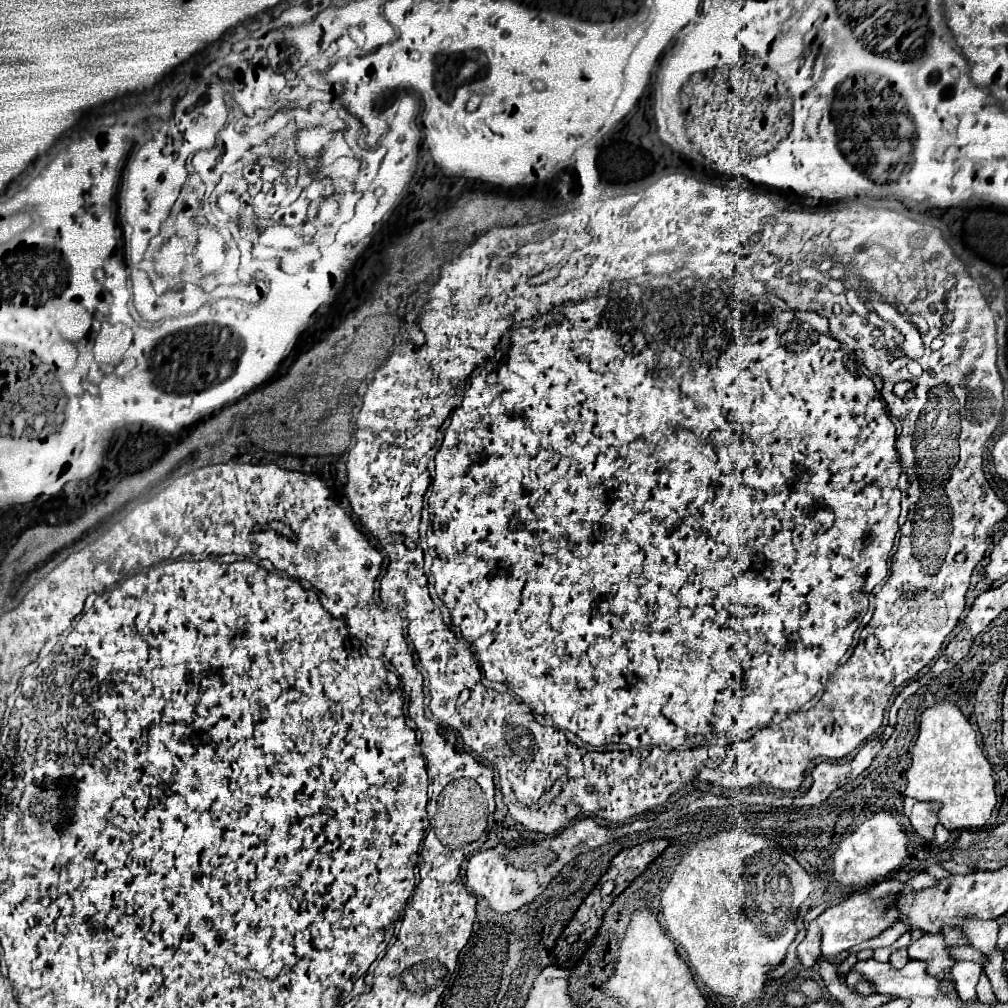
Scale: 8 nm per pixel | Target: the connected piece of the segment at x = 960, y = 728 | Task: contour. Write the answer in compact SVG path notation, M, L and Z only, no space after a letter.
M948 701L928 707L922 713L920 733L912 751L912 765L906 771L906 795L918 801L940 803L938 821L946 829L984 827L996 805L994 771L977 741L970 721Z

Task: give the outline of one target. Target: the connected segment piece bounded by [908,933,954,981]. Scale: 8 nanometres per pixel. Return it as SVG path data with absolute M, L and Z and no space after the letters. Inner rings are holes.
M922 935L920 939L916 939L910 947L908 947L908 957L910 959L918 959L924 961L928 965L928 973L936 978L949 979L954 981L951 973L954 961L950 959L946 945L944 945L944 937L938 935Z

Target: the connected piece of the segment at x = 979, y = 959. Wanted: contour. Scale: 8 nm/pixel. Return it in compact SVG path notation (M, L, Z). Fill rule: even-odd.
M971 945L948 947L951 956L958 961L974 961L983 966L985 957Z

